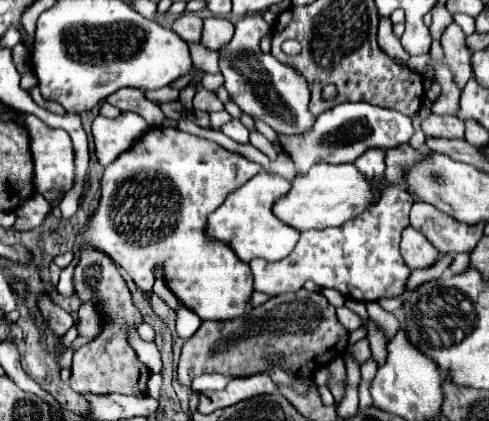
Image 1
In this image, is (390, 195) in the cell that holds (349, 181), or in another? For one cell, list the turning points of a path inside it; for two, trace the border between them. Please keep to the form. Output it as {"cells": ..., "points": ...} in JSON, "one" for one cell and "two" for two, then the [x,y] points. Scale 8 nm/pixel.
{"cells":"two","points":[[300,234],[308,230],[340,227],[345,221],[362,213],[376,200],[376,188],[363,177],[363,174],[354,164]]}

